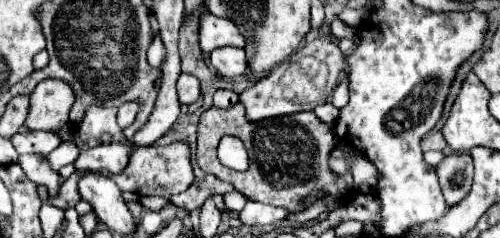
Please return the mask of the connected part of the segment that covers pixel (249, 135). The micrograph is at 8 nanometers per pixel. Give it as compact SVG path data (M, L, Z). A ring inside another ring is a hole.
M242 103L228 109L210 107L202 113L198 125L198 147L196 163L202 171L220 177L230 183L236 191L252 201L268 203L274 207L284 207L290 213L304 209L304 199L312 193L324 193L334 197L344 197L354 189L352 175L336 175L328 167L330 151L336 147L338 139L334 125L322 123L312 111L282 115L262 121L248 121ZM225 135L240 137L250 153L250 167L244 173L224 169L217 158L217 146Z

